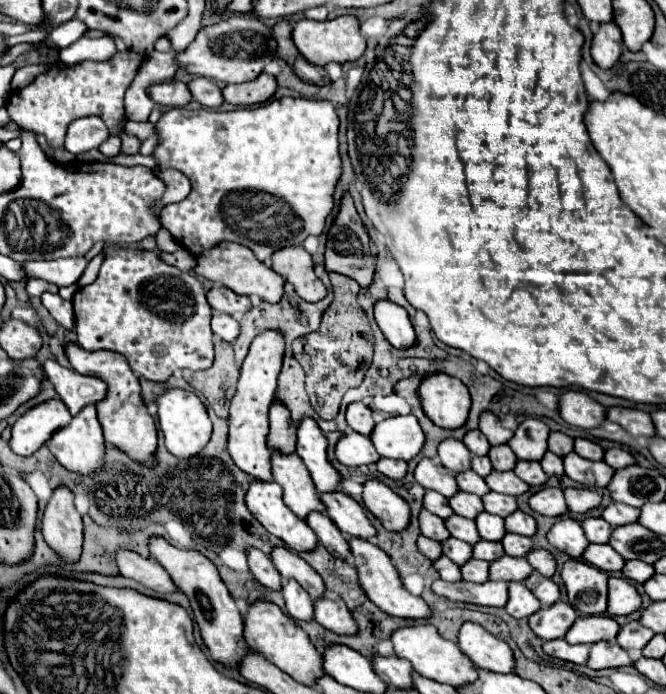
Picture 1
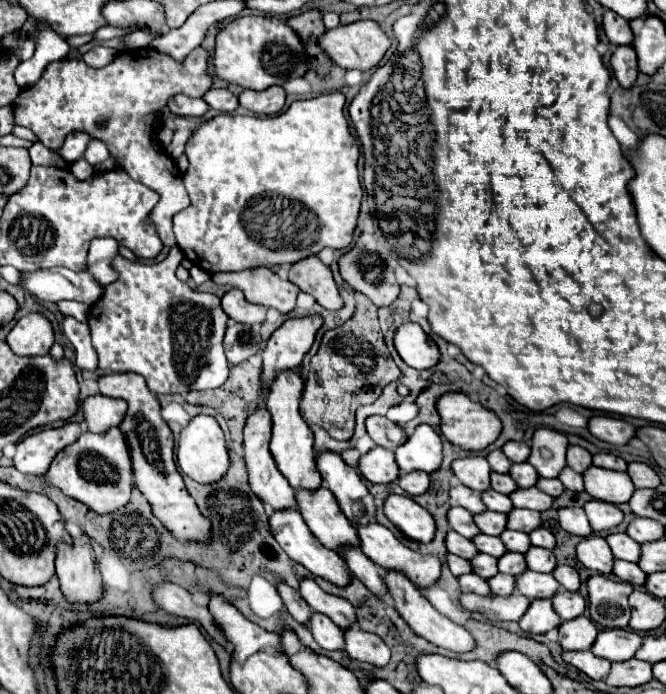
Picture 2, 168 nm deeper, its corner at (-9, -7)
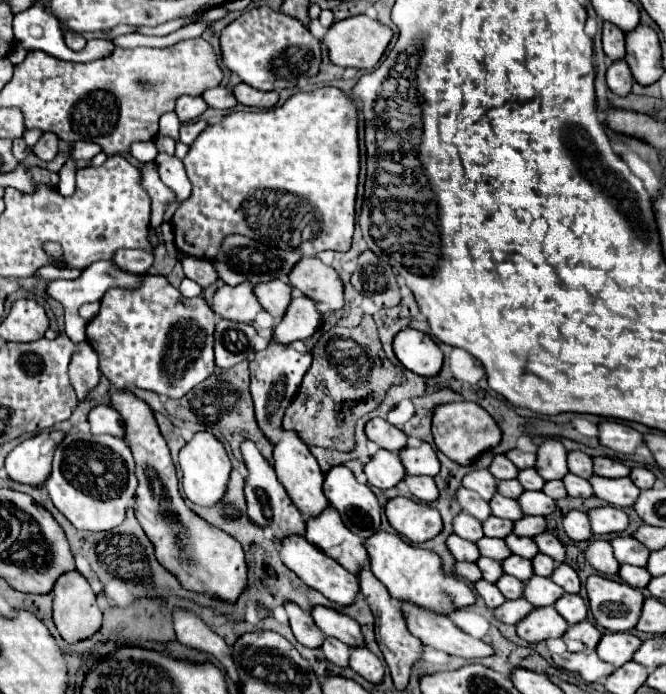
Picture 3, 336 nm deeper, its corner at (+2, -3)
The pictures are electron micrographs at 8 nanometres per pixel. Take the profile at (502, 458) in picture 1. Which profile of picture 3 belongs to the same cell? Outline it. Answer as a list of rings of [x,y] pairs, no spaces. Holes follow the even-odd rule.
[[[521,470],[517,478],[525,490],[543,490],[545,480],[535,472],[535,470]]]

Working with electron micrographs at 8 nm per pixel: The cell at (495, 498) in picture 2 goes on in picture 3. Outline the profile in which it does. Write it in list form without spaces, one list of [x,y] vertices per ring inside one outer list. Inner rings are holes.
[[[495,494],[489,504],[491,504],[491,510],[493,510],[493,514],[497,518],[507,518],[507,520],[513,520],[513,522],[523,518],[523,510],[521,510],[517,500],[511,500],[511,498],[505,498],[501,494]]]

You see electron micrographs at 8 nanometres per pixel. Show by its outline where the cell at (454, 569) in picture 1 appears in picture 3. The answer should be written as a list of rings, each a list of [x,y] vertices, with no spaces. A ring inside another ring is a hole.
[[[477,582],[475,584],[475,588],[477,588],[477,594],[485,600],[485,604],[489,606],[489,608],[497,608],[497,606],[501,606],[501,602],[505,602],[505,596],[499,592],[499,588],[495,586],[495,584],[491,584],[491,582]]]

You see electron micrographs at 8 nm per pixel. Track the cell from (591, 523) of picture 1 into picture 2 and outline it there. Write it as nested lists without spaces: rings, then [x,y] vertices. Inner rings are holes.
[[[608,534],[606,542],[614,554],[614,558],[620,560],[628,560],[628,562],[636,562],[636,558],[640,558],[640,544],[634,542],[632,538],[628,538],[628,534]]]

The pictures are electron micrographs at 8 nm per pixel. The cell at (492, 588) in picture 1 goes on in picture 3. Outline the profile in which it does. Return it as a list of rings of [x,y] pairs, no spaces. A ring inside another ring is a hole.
[[[525,598],[507,600],[499,608],[495,608],[493,612],[495,612],[497,620],[501,620],[505,624],[519,624],[529,612],[533,612],[533,604],[529,604]]]

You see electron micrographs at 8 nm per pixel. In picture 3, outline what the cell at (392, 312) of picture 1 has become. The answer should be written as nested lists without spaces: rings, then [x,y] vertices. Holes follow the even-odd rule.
[[[405,328],[393,340],[393,350],[399,362],[419,376],[431,378],[441,372],[443,352],[425,332]]]

